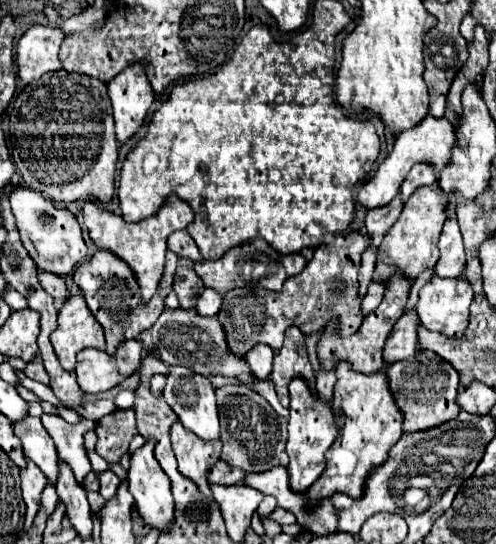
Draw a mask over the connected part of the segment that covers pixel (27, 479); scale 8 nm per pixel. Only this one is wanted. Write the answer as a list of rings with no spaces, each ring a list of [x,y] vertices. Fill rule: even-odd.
[[[26,458],[26,468],[20,470],[20,478],[22,478],[22,496],[28,506],[26,528],[30,528],[32,520],[40,508],[40,492],[46,486],[46,478],[44,478],[44,474],[40,474],[40,468],[36,464],[28,462],[28,458]]]

